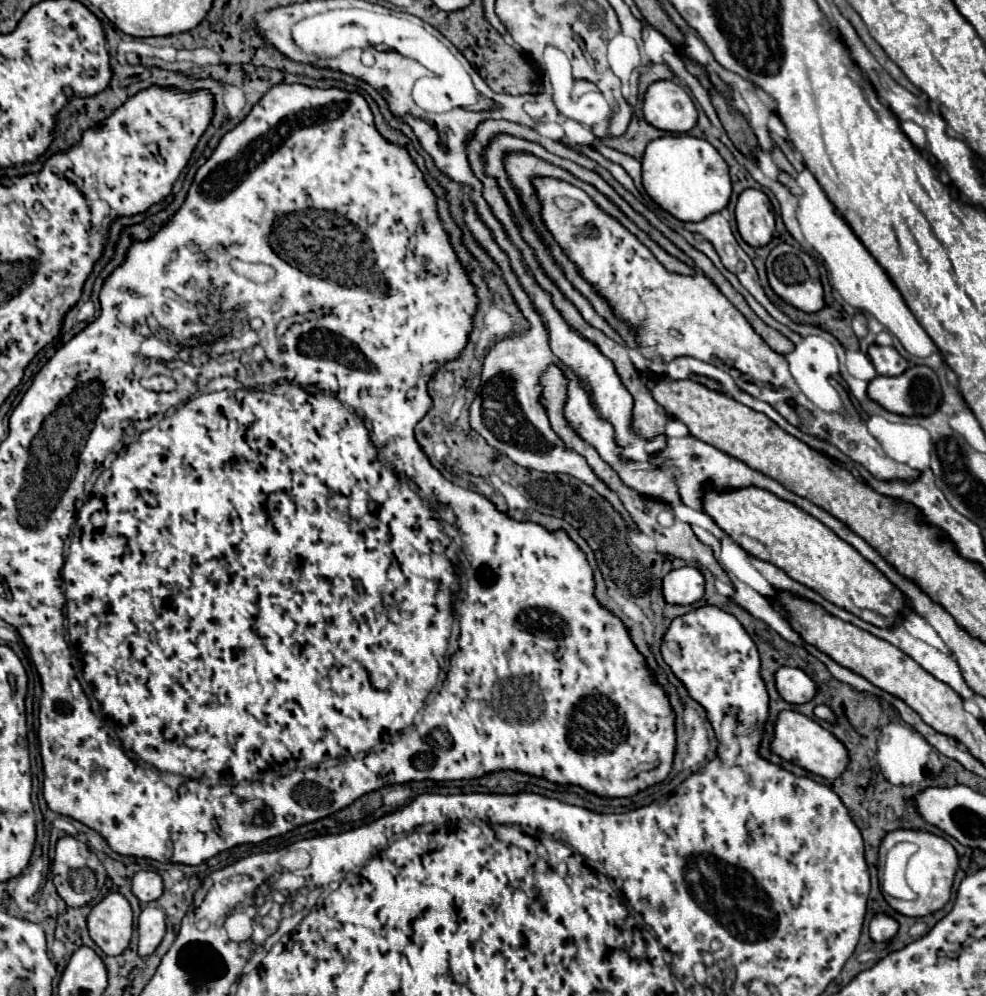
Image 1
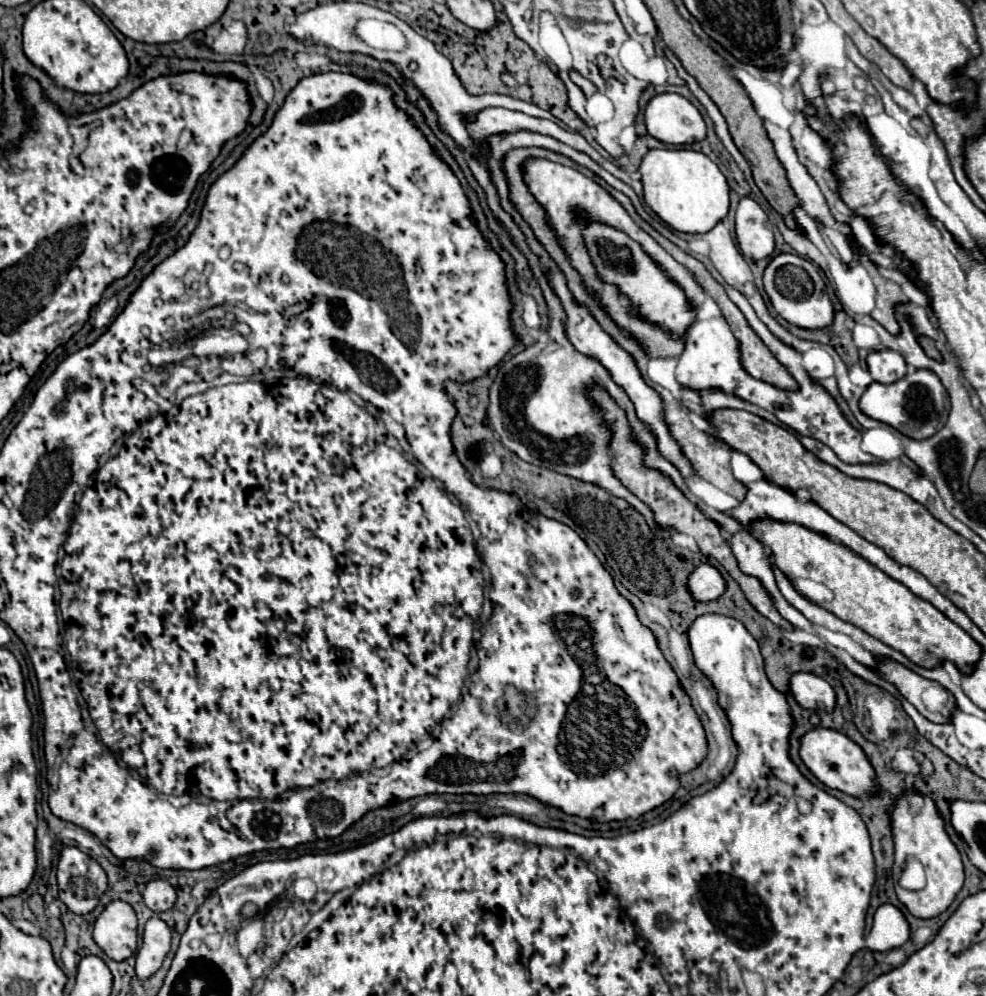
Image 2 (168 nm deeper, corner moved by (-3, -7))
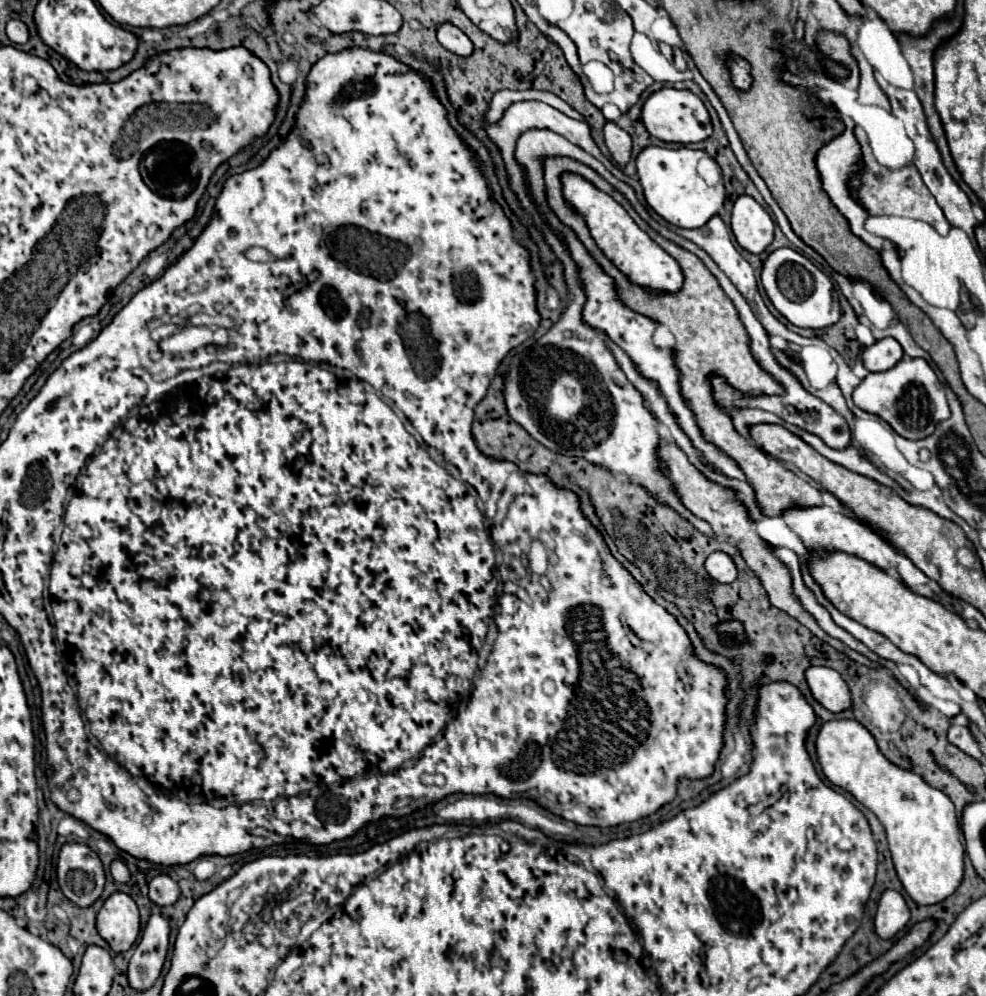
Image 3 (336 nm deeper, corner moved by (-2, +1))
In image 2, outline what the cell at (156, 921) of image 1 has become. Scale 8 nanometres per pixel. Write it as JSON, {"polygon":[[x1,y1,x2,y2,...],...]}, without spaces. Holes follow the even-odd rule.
{"polygon":[[159,916,149,918,143,932,143,944,137,952,137,966,135,966,137,976,141,980,153,976,161,968,163,958,167,956,169,948,171,948,169,926]]}

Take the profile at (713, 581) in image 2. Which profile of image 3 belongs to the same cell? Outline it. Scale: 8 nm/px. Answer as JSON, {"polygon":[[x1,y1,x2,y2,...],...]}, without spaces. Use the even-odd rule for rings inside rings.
{"polygon":[[714,552,714,554,710,554,708,560,706,560,706,570,708,570,708,574,710,574,714,580,724,582,724,584,734,582,736,576,738,576,738,568,736,568,734,560,732,560,728,554,724,554,724,552]]}

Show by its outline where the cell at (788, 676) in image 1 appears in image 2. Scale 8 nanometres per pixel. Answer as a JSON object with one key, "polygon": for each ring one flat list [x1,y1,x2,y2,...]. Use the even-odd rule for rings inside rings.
{"polygon":[[797,672,791,676,789,682,793,698,799,702,801,708,813,712,831,712,835,706,835,692,833,688,819,676,809,672]]}

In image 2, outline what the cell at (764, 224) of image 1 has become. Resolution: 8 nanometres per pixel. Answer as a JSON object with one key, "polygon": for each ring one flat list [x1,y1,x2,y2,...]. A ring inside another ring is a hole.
{"polygon":[[741,198,735,216,737,242,745,256,749,258,767,258,775,250,773,224,761,206,751,198]]}

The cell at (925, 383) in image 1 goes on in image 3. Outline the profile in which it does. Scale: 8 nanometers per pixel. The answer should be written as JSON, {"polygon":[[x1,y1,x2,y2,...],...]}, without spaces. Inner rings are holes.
{"polygon":[[904,358,886,372,870,372,854,390,854,404,886,420,896,434,920,440,934,432,936,424,950,418,944,384,924,358]]}

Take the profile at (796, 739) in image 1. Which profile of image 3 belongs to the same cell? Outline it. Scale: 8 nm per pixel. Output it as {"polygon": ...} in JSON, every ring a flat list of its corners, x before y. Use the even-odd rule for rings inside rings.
{"polygon":[[858,720,822,724,816,738,816,752,824,776,834,786,850,792,882,822,898,878,908,896,928,906,954,894,964,875,965,848,950,798,926,784,918,774,892,764]]}

